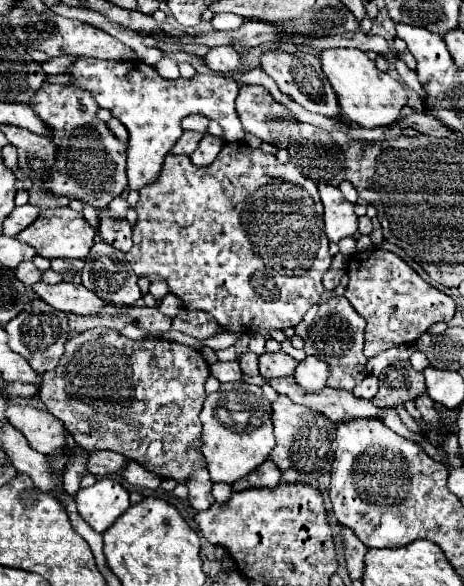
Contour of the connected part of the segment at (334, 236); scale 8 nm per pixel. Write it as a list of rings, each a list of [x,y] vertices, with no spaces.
[[[319,183],[319,195],[321,195],[321,201],[323,201],[323,207],[325,207],[325,233],[329,237],[331,243],[339,243],[343,237],[353,237],[355,231],[357,231],[357,215],[353,213],[353,203],[349,203],[343,193],[339,191],[339,187],[333,187],[333,185],[325,185],[325,183]]]

